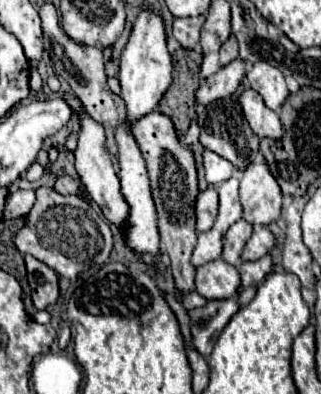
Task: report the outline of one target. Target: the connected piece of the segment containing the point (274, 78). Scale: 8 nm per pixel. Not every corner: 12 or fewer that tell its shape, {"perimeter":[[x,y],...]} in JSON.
{"perimeter":[[267,61],[247,73],[251,89],[279,111],[289,95],[283,73]]}

